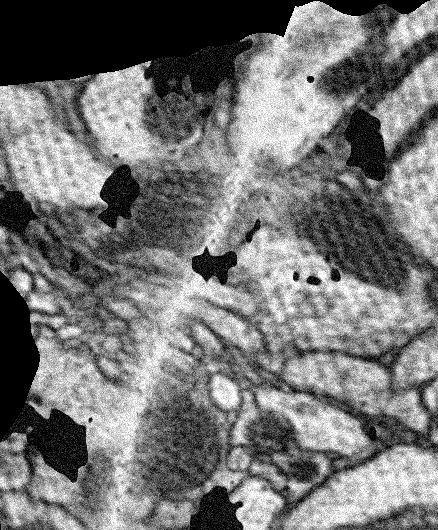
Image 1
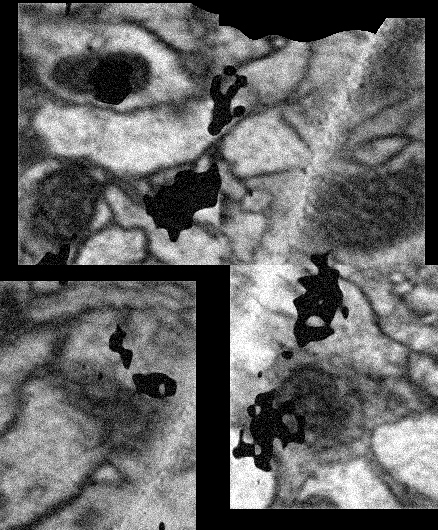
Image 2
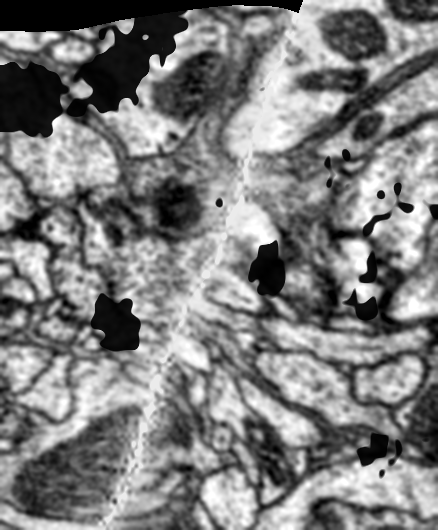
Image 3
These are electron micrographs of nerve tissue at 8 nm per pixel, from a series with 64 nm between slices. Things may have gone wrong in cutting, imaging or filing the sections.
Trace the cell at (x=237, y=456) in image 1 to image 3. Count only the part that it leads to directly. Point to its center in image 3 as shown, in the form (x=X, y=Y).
(x=222, y=439)

